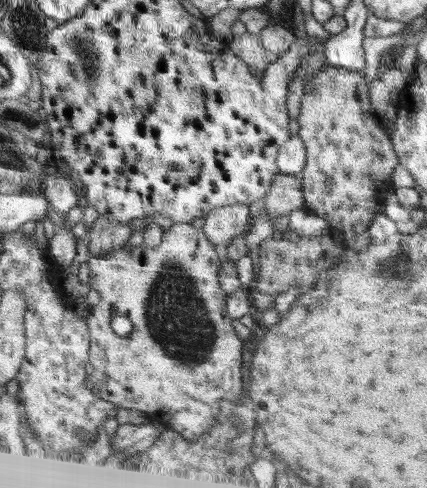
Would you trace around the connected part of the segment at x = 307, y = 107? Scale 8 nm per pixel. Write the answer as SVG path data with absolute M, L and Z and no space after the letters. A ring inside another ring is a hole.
M326 67L314 74L306 84L305 93L301 98L300 113L296 120L300 125L298 136L302 138L307 150L307 161L295 176L302 183L307 210L328 221L330 227L342 230L345 240L352 243L356 240L356 234L364 232L372 224L378 205L385 203L380 202L380 198L385 198L386 192L389 192L388 188L393 181L390 176L400 165L398 154L392 150L386 132L374 118L372 106L368 102L368 86L362 72Z

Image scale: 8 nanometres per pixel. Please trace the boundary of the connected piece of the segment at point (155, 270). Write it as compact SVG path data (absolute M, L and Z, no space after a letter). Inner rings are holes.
M174 223L169 229L164 230L162 242L156 247L149 247L142 243L140 246L127 244L120 247L105 257L91 257L87 263L90 269L88 285L91 290L100 293L100 300L94 308L90 309L88 325L91 326L91 363L93 368L102 370L108 377L106 386L98 393L100 398L114 403L119 408L134 409L148 414L156 414L163 426L183 434L188 441L196 441L200 435L208 433L216 425L220 415L220 404L241 403L240 392L242 392L242 374L240 374L240 364L242 364L242 340L236 336L232 328L233 318L226 314L226 293L222 284L218 284L218 274L220 274L220 260L216 254L216 248L203 229L192 227L191 223ZM115 316L128 316L132 321L133 329L126 337L118 336L112 330L110 322Z

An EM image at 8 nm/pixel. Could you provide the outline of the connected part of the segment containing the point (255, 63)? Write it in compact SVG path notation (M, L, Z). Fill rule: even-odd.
M248 32L232 36L229 51L236 55L236 58L246 62L247 67L256 76L262 76L272 64L273 58L258 44L256 37L258 36Z

